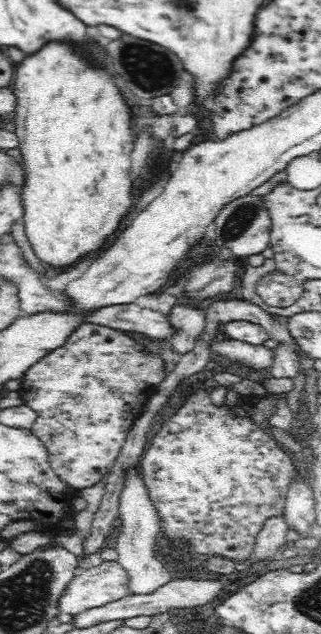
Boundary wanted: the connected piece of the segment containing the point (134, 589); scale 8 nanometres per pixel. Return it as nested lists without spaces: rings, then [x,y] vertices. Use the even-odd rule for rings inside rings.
[[[137,465],[130,468],[125,475],[125,484],[118,505],[122,532],[116,539],[117,563],[126,571],[129,581],[127,591],[130,594],[146,595],[159,589],[162,585],[174,579],[174,574],[157,560],[158,545],[156,544],[156,510],[148,501],[144,482],[140,481]]]

